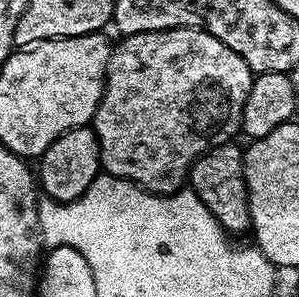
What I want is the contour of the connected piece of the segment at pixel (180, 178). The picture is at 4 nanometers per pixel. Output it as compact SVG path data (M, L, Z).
M163 29L162 31L150 31L149 33L139 33L133 37L125 37L113 48L110 59L108 60L108 75L104 79L104 94L100 97L100 102L96 108L94 118L94 128L96 138L100 144L100 163L105 174L114 177L123 177L126 181L132 181L146 189L150 193L157 195L167 195L175 193L176 190L185 188L186 182L190 177L192 164L213 148L212 128L215 125L239 126L242 119L242 107L246 103L246 95L250 95L252 78L254 76L252 68L245 63L238 54L230 51L226 43L214 39L205 29Z

